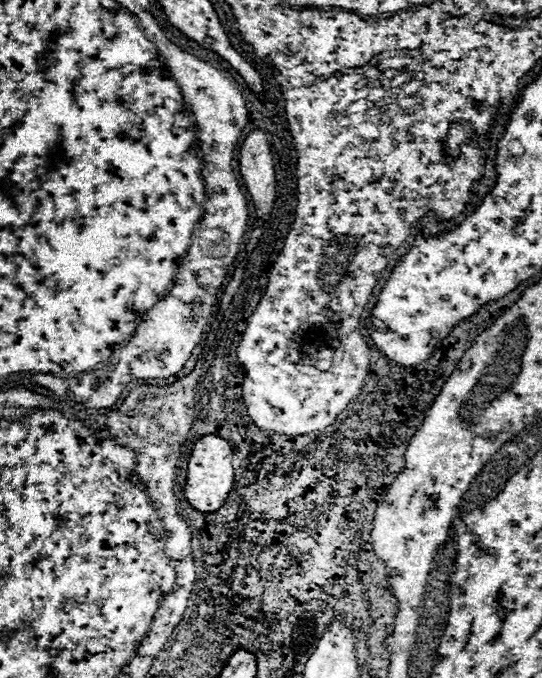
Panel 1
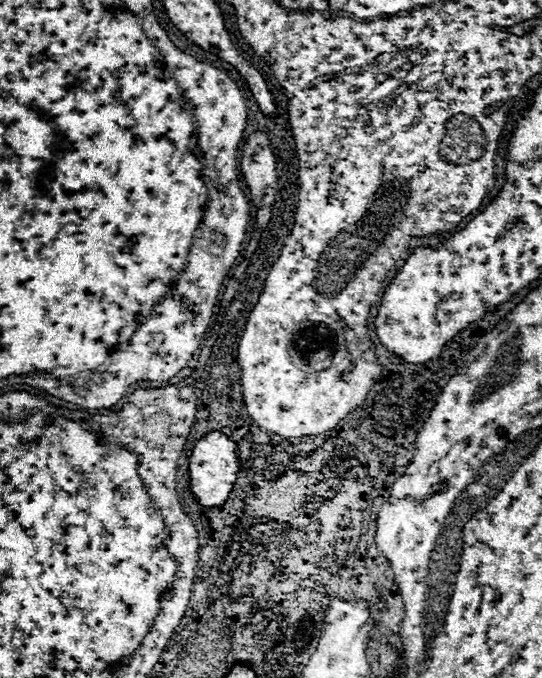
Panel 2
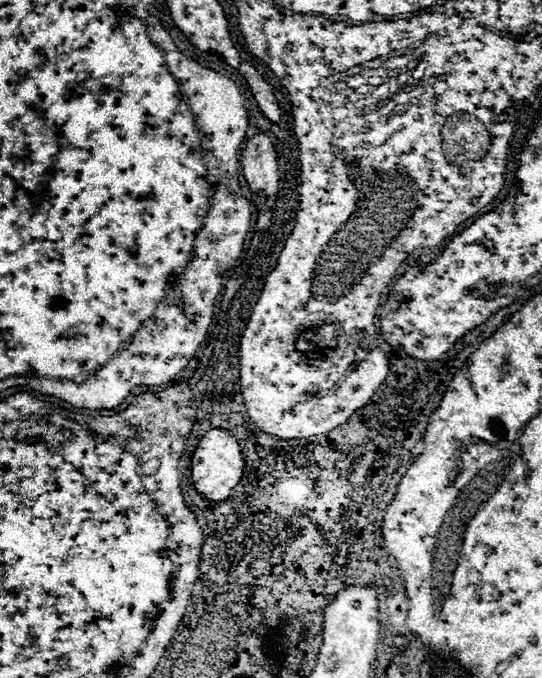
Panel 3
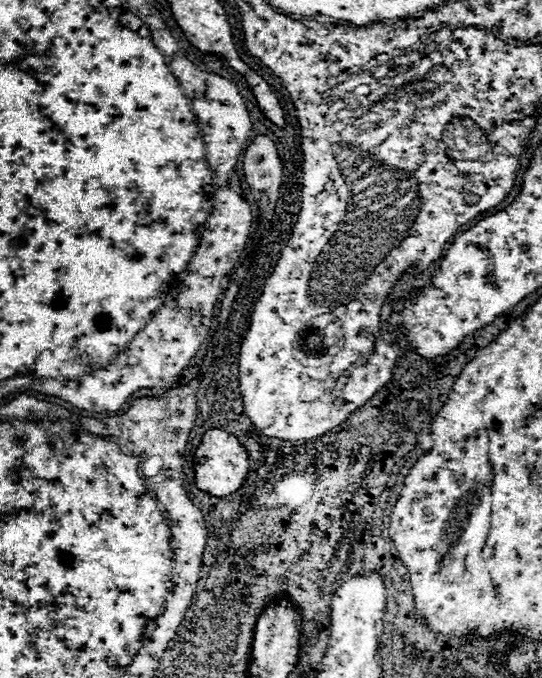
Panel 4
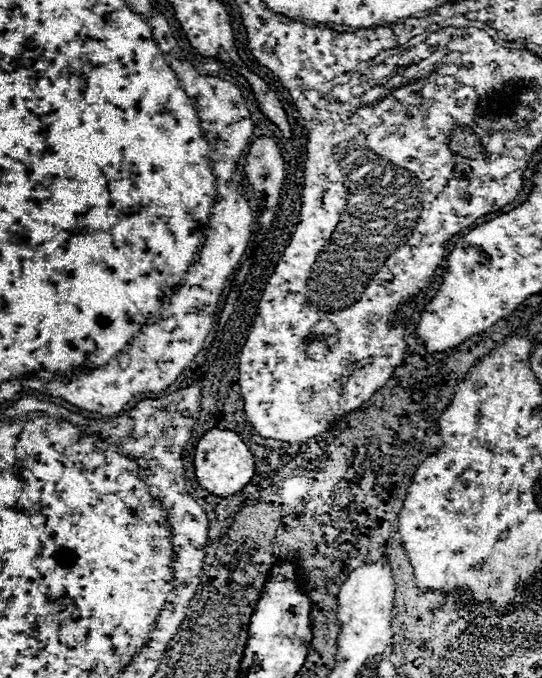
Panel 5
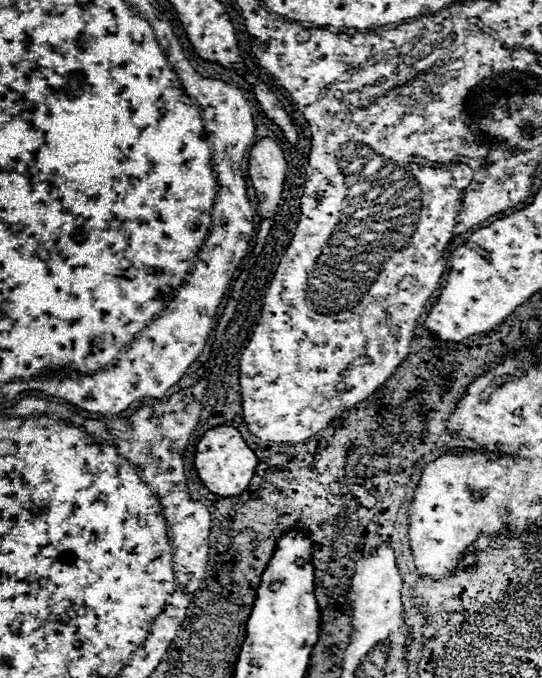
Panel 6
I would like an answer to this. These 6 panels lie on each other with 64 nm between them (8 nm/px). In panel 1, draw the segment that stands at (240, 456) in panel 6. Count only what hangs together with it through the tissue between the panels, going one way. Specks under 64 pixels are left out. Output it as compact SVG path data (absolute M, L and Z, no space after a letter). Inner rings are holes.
M216 434L202 436L188 458L188 478L184 496L188 498L190 506L194 506L194 510L202 514L216 512L226 502L228 492L232 490L232 482L234 482L234 468L232 468L232 450L228 442Z

